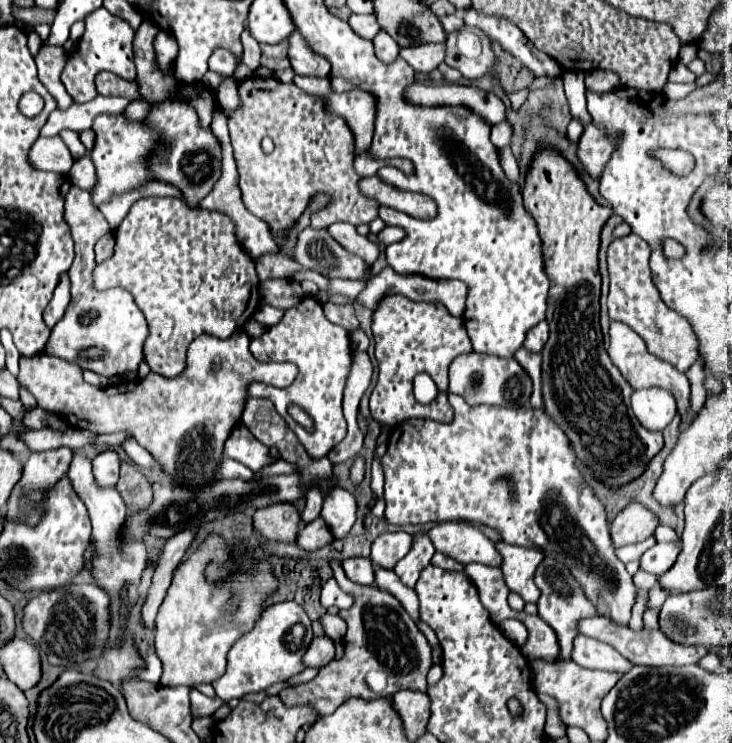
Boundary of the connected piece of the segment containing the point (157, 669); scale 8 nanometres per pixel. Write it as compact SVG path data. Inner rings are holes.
M155 654L145 656L145 668L141 672L137 672L137 678L149 680L149 682L159 682L159 676L161 676L161 660Z

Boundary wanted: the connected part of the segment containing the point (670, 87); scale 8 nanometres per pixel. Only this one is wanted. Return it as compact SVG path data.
M667 82L665 88L663 88L663 94L667 98L685 98L693 90L697 90L695 82L691 82L691 84L673 84L673 82Z

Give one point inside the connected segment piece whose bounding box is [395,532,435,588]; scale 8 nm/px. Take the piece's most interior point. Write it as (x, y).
(409, 567)

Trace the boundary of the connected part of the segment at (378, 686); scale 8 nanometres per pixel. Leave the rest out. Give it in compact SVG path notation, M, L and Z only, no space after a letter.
M331 560L329 564L339 586L355 596L355 604L349 610L339 612L339 616L347 622L345 654L341 660L331 660L325 668L321 668L317 678L311 682L279 692L281 700L287 706L311 704L319 710L321 716L325 716L333 714L335 708L349 698L373 700L381 696L393 696L397 690L425 692L425 676L431 668L431 646L411 616L405 612L401 602L385 590L377 590L373 586L357 586L345 576L341 562Z

